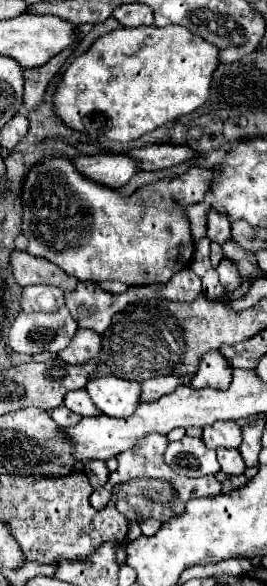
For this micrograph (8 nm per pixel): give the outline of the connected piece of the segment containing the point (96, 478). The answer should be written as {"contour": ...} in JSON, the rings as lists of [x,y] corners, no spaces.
{"contour":[[[88,462],[86,468],[84,468],[84,472],[86,472],[86,476],[88,476],[88,480],[90,480],[90,484],[94,488],[104,486],[106,478],[110,476],[110,470],[106,468],[106,462]]]}

